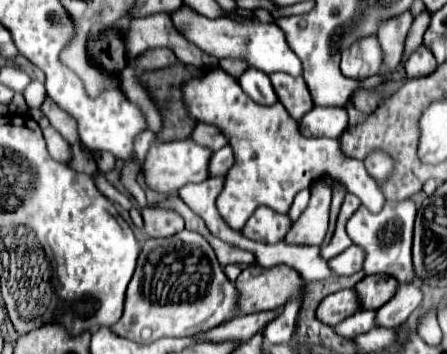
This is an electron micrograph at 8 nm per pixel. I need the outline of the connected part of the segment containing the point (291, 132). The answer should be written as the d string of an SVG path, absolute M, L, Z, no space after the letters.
M210 69L204 77L184 83L184 99L188 111L198 121L220 127L228 135L234 149L236 163L226 173L224 191L216 201L220 215L230 227L244 227L246 217L250 217L250 213L262 205L274 209L276 213L288 213L294 195L324 175L330 175L334 181L342 183L346 191L354 193L370 211L380 211L384 205L382 191L376 187L376 181L366 175L360 159L344 155L336 139L304 137L298 123L288 115L288 111L284 111L282 103L274 103L270 107L254 103L240 89L238 81L224 69Z

